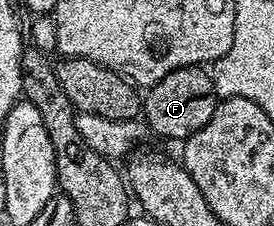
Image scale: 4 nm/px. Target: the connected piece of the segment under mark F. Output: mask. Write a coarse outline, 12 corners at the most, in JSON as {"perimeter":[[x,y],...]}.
{"perimeter":[[202,66],[149,88],[141,115],[154,134],[185,141],[219,101]]}

